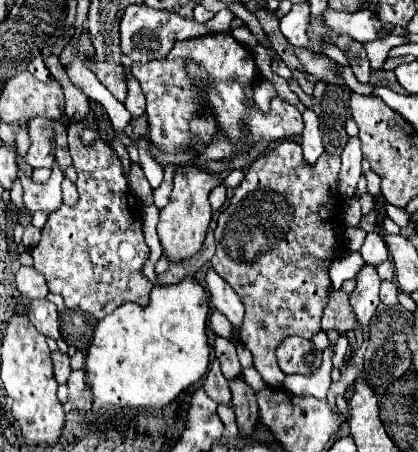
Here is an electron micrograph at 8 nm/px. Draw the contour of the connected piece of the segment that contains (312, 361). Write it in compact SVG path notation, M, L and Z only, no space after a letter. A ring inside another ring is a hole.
M289 336L277 348L277 360L285 374L311 376L321 366L321 350L305 338Z

